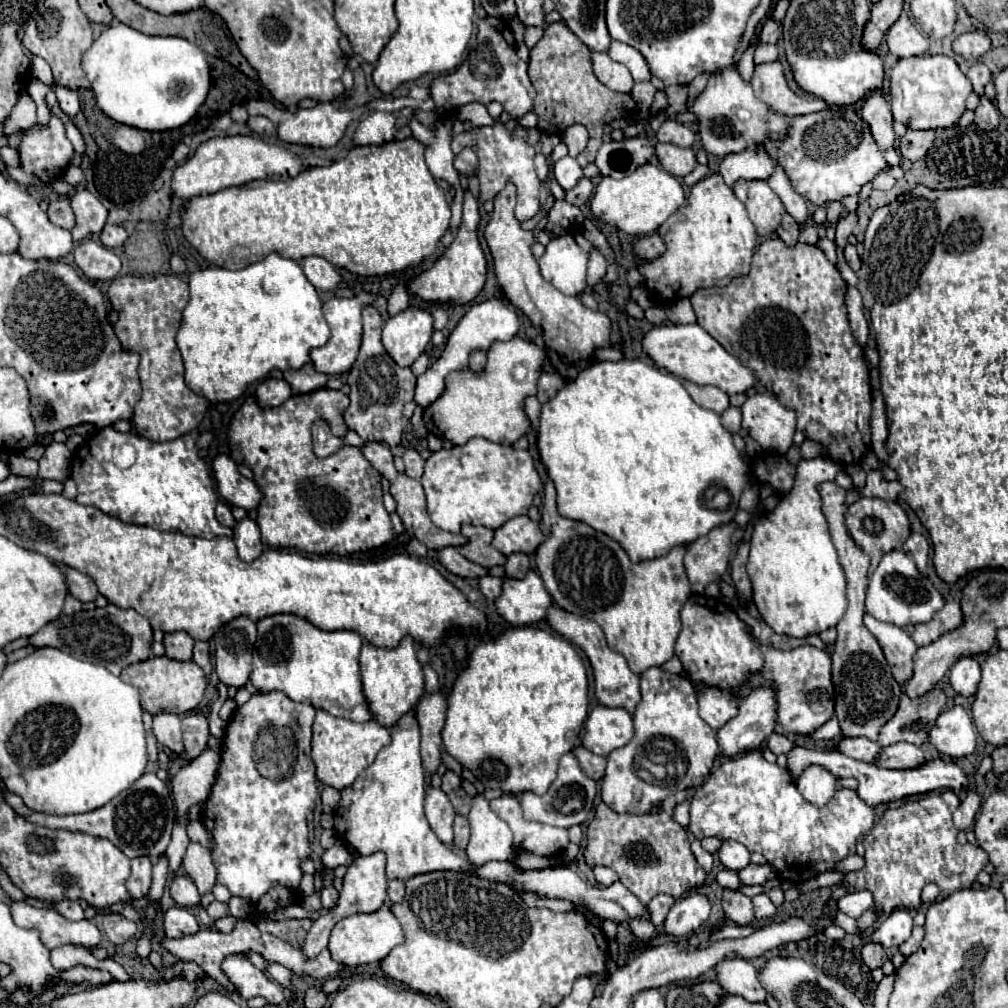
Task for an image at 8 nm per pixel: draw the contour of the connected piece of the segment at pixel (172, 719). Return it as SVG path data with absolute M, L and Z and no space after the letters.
M158 712L152 722L152 734L162 746L168 746L172 752L182 754L182 730L180 730L180 716L170 712Z

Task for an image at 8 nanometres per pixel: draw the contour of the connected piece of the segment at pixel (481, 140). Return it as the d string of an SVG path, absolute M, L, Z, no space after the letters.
M504 124L484 126L484 128L470 128L452 138L452 152L458 154L464 146L474 146L478 154L478 178L480 178L480 202L494 200L494 196L506 186L506 182L514 182L518 188L518 204L516 204L516 218L520 222L530 220L538 214L540 208L540 180L534 172L534 154L536 148L526 142L526 132L516 128L514 134L508 134Z

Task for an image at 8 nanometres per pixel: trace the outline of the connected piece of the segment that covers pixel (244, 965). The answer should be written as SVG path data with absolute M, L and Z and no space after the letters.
M232 954L224 958L222 972L236 986L238 994L244 1000L254 998L254 996L266 998L268 1004L280 1004L284 1000L284 988L278 982L274 982L266 972L258 970L242 954Z

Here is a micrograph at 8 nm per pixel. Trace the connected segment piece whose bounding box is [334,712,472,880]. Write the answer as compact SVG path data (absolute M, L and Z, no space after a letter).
M414 712L404 714L390 730L392 742L378 752L374 764L340 794L338 810L334 812L336 832L346 838L356 852L360 848L376 848L386 852L386 874L390 880L408 880L410 876L432 870L470 870L472 864L444 846L424 816L424 770L420 762L420 726Z

